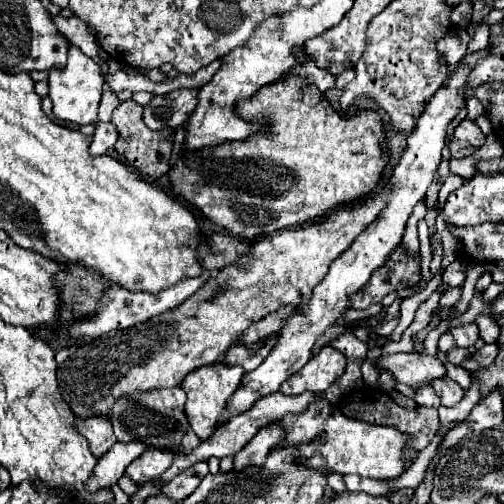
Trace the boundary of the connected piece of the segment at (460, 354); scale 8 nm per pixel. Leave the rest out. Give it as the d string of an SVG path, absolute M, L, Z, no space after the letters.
M453 348L453 350L447 352L447 360L455 366L461 366L467 358L471 358L471 352L465 350L465 348Z

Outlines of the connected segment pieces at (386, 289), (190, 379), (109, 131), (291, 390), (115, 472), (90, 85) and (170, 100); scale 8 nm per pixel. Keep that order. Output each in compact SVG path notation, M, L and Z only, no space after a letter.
M399 244L389 256L387 264L373 272L373 280L369 280L369 284L361 292L351 296L350 308L367 308L373 303L381 302L387 294L415 284L419 280L419 268L419 258L409 258Z
M215 364L215 366L209 366L209 368L199 368L197 372L191 372L183 380L181 386L187 392L185 414L189 416L189 424L191 424L193 432L201 440L207 440L209 436L215 434L215 430L219 426L223 426L221 416L227 412L227 402L229 402L231 394L241 386L243 376L245 376L245 370L241 366L229 366L229 368L225 368L225 364Z
M99 122L95 134L93 134L93 142L91 142L91 150L93 154L105 154L109 150L113 150L115 142L119 138L119 132L115 128L113 122Z
M325 346L315 358L311 358L299 372L295 372L281 386L283 394L301 394L305 390L325 392L343 372L347 358L337 348Z
M117 442L103 458L97 462L97 470L93 472L93 480L89 480L89 488L103 488L103 486L113 486L117 480L123 476L125 468L145 450L147 446L141 442Z
M75 44L69 46L69 60L63 70L53 68L49 72L49 98L53 100L53 114L59 120L75 122L75 124L93 124L97 122L97 108L101 100L101 90L103 90L103 74L101 66L85 56Z
M181 88L163 96L155 96L145 106L145 124L149 128L177 128L189 120L197 106L199 88Z

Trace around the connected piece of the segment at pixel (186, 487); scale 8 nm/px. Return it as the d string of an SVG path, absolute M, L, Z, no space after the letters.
M197 462L197 464L193 464L191 468L179 472L173 480L161 484L159 492L161 492L163 496L175 500L175 502L181 502L181 500L185 500L191 492L195 492L195 488L201 484L201 480L203 480L207 474L209 474L207 462Z

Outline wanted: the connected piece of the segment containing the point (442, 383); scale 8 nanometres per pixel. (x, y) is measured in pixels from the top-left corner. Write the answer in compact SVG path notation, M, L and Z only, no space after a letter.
M441 378L441 380L433 380L433 390L435 390L435 394L441 398L441 404L443 406L455 406L455 404L459 404L461 402L461 398L463 398L463 388L457 384L457 382L453 382L453 380L449 380L449 378Z

